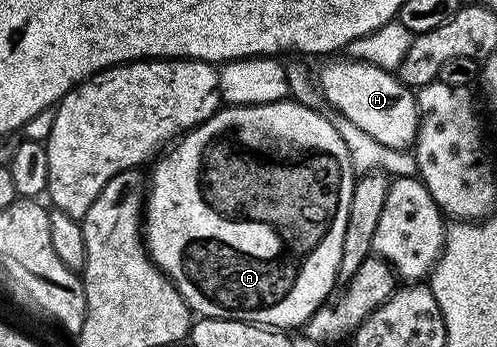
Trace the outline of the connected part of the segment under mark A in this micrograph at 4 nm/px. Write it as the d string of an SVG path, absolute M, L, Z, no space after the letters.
M289 102L256 103L246 107L222 106L207 121L186 131L152 164L153 176L150 174L147 179L147 198L143 208L145 250L152 257L153 264L165 272L177 287L177 292L185 299L190 312L198 316L207 319L238 319L244 323L259 323L262 327L278 329L300 328L334 294L338 286L339 253L343 253L343 228L347 226L347 205L351 205L355 178L353 159L349 156L344 137L327 116L320 115L313 107Z

